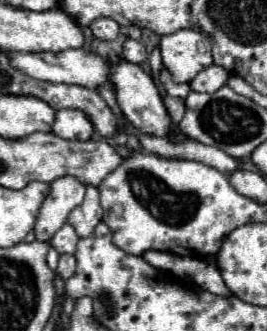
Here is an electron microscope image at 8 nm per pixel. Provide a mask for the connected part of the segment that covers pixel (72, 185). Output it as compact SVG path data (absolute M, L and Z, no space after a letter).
M59 177L49 185L49 195L45 197L37 219L35 219L35 237L39 241L51 241L51 237L67 223L71 209L79 207L85 197L85 185L75 177Z

